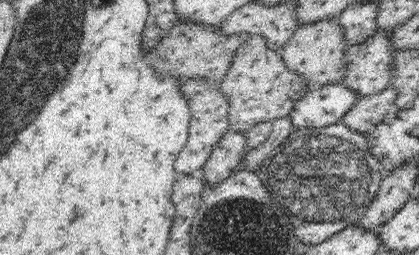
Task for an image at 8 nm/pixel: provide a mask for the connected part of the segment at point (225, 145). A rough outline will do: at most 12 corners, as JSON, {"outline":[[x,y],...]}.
{"outline":[[233,129],[215,145],[200,172],[208,187],[232,176],[247,150]]}

